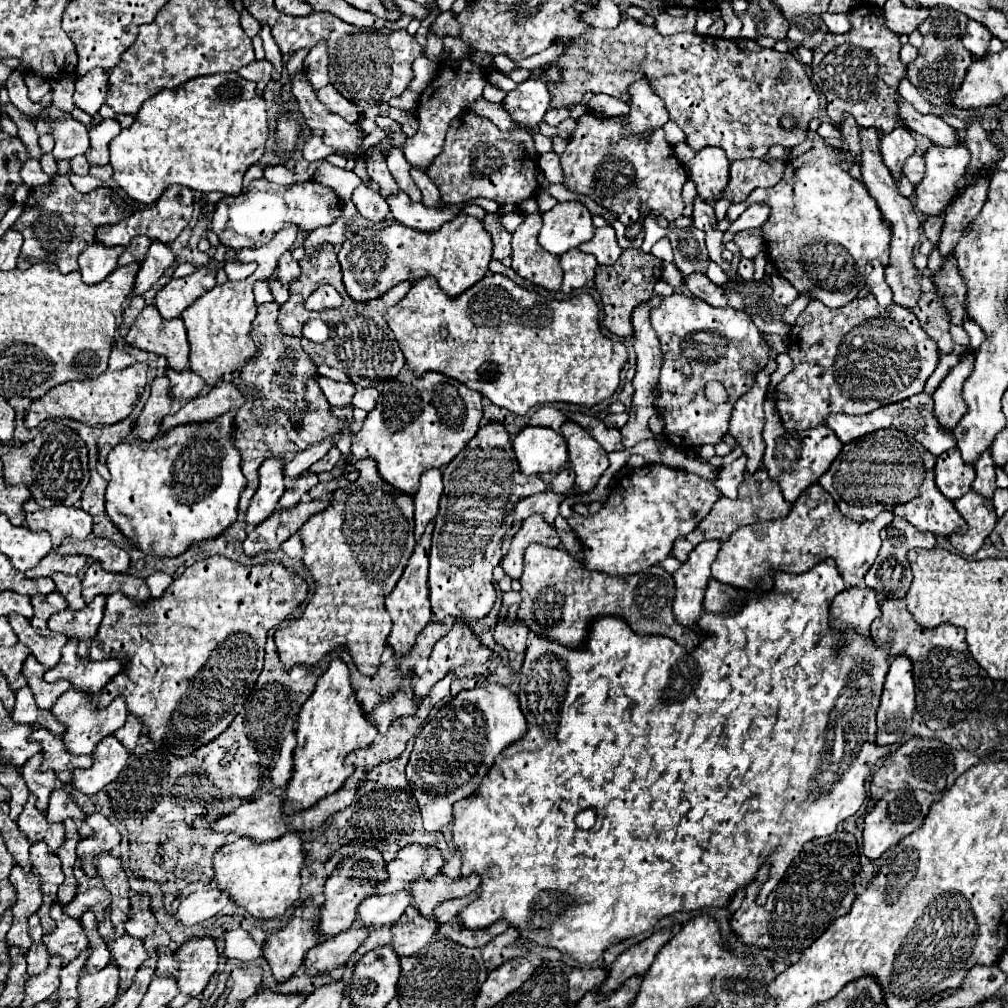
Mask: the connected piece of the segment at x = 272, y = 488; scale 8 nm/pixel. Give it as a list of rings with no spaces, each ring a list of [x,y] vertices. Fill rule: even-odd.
[[[269,457],[259,467],[259,489],[251,499],[251,505],[247,509],[247,523],[261,523],[273,513],[279,505],[279,497],[285,493],[285,473],[283,467],[287,463],[287,457]]]

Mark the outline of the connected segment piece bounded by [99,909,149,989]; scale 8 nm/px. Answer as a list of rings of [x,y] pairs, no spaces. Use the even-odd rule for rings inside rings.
[[[109,909],[105,911],[103,921],[99,923],[99,933],[101,937],[107,941],[113,961],[119,965],[119,975],[121,975],[121,985],[123,989],[127,989],[127,985],[131,985],[137,969],[141,967],[141,963],[149,957],[143,941],[137,941],[131,935],[117,935],[115,927],[111,923],[111,913]]]

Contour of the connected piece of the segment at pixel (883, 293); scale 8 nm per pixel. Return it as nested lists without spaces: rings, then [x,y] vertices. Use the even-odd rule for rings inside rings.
[[[870,263],[867,264],[865,268],[866,286],[869,287],[869,293],[877,299],[877,303],[887,307],[893,303],[893,293],[891,293],[891,287],[887,285],[883,269],[877,267],[878,265],[878,263],[872,266]]]

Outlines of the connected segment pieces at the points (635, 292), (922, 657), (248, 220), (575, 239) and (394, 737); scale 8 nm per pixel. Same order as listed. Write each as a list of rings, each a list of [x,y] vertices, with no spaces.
[[[637,247],[623,249],[621,257],[613,265],[597,267],[595,287],[601,293],[601,301],[603,301],[603,309],[605,309],[603,323],[611,333],[615,333],[619,337],[633,335],[631,313],[637,305],[641,305],[653,297],[653,287],[661,279],[661,269],[663,269],[663,261],[659,257],[645,253],[643,249],[637,249]]]
[[[903,599],[881,601],[881,617],[871,623],[871,637],[877,643],[893,641],[891,655],[907,655],[913,661],[917,711],[921,713],[929,729],[949,727],[965,713],[977,709],[993,691],[993,679],[989,679],[989,675],[967,651],[965,629],[951,623],[921,627],[917,621],[913,621],[913,615],[909,613]]]
[[[257,179],[247,187],[245,195],[223,197],[217,203],[211,219],[211,229],[217,233],[217,237],[225,247],[243,249],[243,247],[265,245],[277,231],[285,229],[287,225],[297,223],[301,231],[313,231],[317,227],[331,225],[339,215],[341,215],[341,203],[331,189],[323,189],[321,193],[317,193],[315,189],[309,189],[301,183],[285,189],[267,183],[263,179]]]
[[[579,201],[557,203],[551,211],[543,213],[543,227],[539,231],[539,245],[553,255],[579,247],[595,233],[589,209]]]
[[[421,707],[415,715],[397,717],[391,723],[391,727],[385,735],[377,735],[377,739],[369,747],[355,749],[353,753],[349,753],[345,757],[345,763],[351,763],[355,767],[371,769],[385,759],[397,759],[403,753],[407,741],[417,733],[419,725],[427,719],[429,713],[431,713],[431,709]]]

